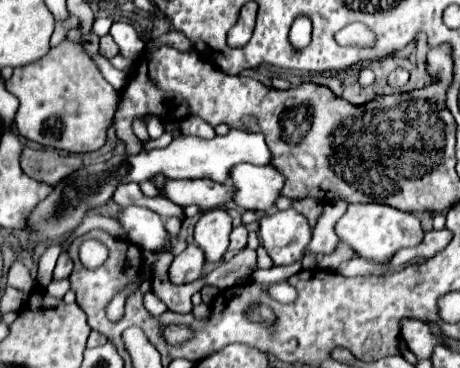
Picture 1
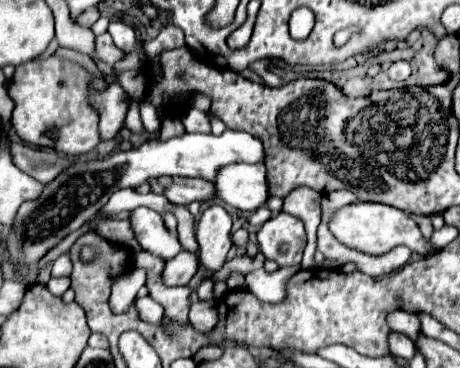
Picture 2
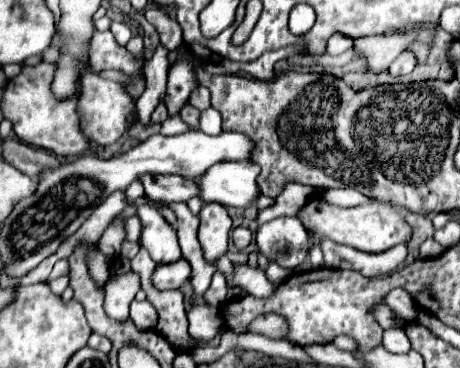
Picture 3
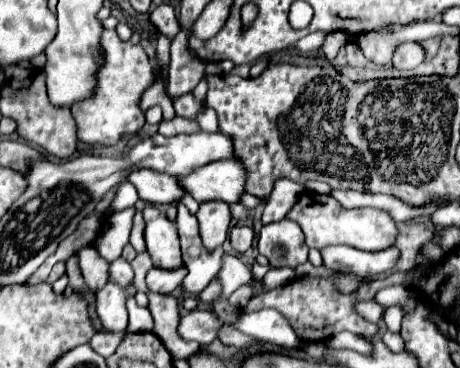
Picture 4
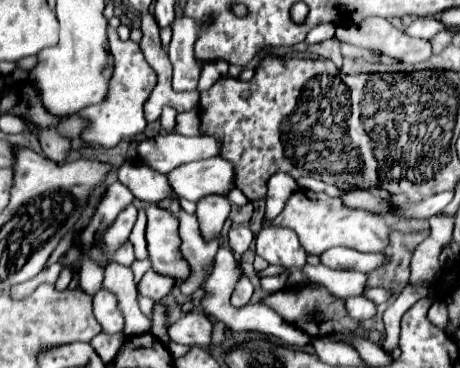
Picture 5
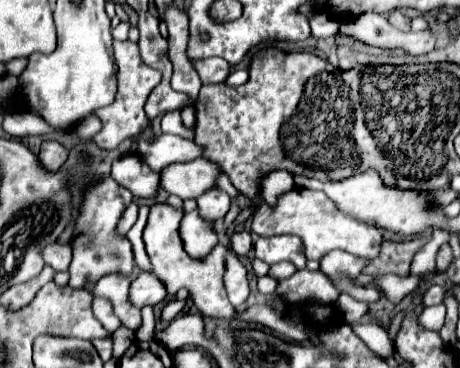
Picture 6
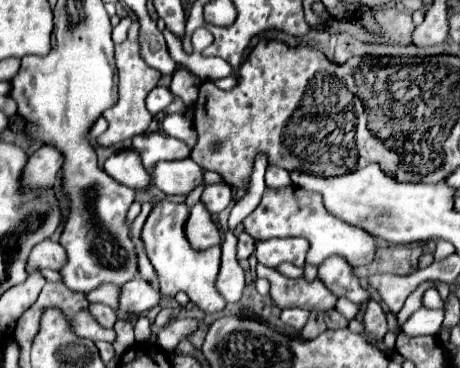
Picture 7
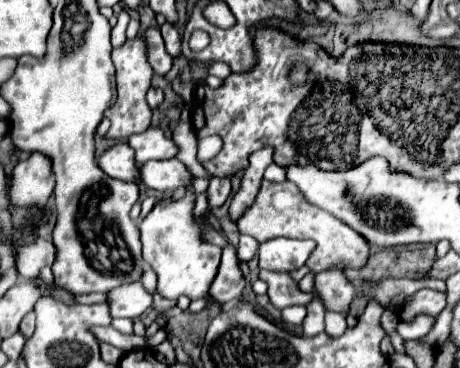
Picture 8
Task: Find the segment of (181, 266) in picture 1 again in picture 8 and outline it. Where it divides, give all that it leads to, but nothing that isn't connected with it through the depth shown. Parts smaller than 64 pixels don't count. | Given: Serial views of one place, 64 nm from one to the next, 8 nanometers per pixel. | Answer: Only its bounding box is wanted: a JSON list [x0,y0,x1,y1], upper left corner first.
[108,282,152,318]

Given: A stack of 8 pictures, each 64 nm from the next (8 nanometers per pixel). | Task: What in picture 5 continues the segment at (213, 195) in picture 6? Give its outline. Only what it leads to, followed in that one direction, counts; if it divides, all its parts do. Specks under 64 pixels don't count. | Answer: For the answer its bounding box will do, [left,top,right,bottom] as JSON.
[196,196,230,242]

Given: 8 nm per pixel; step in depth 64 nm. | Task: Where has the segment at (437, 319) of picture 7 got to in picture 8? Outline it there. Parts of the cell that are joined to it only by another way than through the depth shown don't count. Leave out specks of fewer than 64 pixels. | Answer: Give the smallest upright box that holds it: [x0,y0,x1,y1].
[398,314,436,340]

